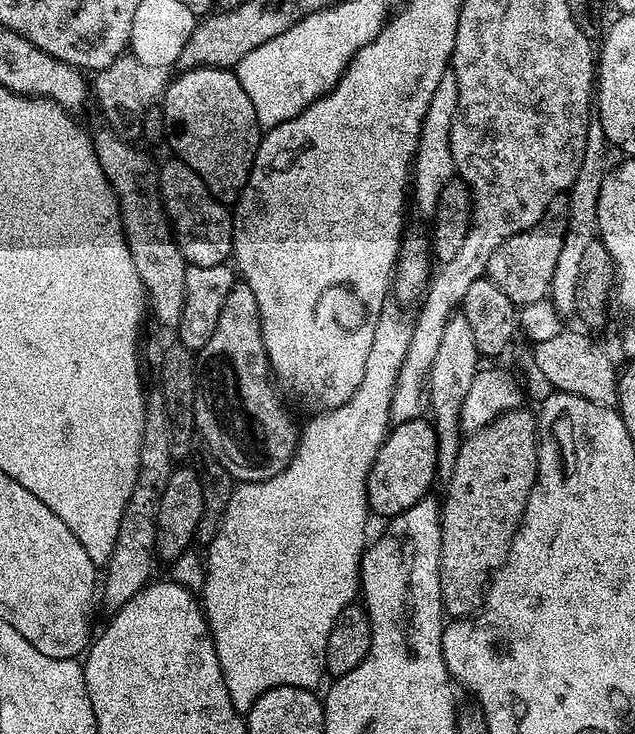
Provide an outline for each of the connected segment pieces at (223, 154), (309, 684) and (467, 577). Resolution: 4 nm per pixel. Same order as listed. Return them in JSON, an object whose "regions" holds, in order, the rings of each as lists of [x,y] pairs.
{"regions":[[[[194,68],[178,76],[162,101],[167,147],[172,147],[171,155],[186,162],[225,206],[235,205],[248,181],[262,135],[254,102],[242,90],[235,71],[227,68]]],[[[389,307],[380,313],[380,326],[378,335],[370,345],[370,354],[373,358],[380,356],[380,380],[371,384],[371,371],[362,374],[362,382],[358,382],[358,390],[350,394],[346,402],[337,408],[329,408],[321,411],[320,416],[316,416],[308,425],[299,429],[300,441],[296,443],[296,453],[291,462],[278,474],[269,480],[259,480],[258,482],[240,482],[233,487],[232,497],[226,506],[224,515],[219,521],[216,529],[214,542],[206,548],[206,571],[204,574],[204,587],[202,589],[202,607],[204,614],[208,618],[208,628],[212,632],[212,641],[218,654],[218,662],[222,666],[222,674],[226,682],[226,690],[230,694],[232,704],[237,712],[246,714],[254,706],[254,702],[266,690],[277,688],[278,686],[294,686],[295,688],[315,689],[316,683],[320,680],[320,675],[325,675],[326,669],[324,659],[326,658],[326,642],[330,638],[330,630],[342,614],[342,610],[347,604],[353,603],[360,592],[360,559],[364,557],[364,549],[368,536],[368,495],[366,494],[366,481],[370,474],[370,466],[376,460],[378,450],[384,444],[384,437],[390,431],[390,402],[394,398],[394,386],[398,382],[398,370],[402,370],[402,362],[406,362],[405,349],[410,346],[410,336],[412,334],[413,317],[403,316],[398,309]]],[[[525,410],[504,412],[482,430],[471,433],[461,443],[451,478],[446,481],[448,497],[442,500],[440,513],[440,593],[444,611],[452,618],[471,618],[484,604],[484,594],[496,571],[508,557],[514,534],[520,525],[530,490],[536,481],[538,420]]]]}

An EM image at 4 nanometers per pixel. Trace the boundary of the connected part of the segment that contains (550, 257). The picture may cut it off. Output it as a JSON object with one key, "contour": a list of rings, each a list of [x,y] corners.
{"contour":[[[562,198],[562,214],[560,212],[554,214],[554,230],[534,230],[534,226],[530,226],[530,230],[514,234],[514,238],[506,238],[506,242],[502,242],[502,246],[498,246],[494,254],[490,254],[487,279],[492,280],[494,286],[498,286],[498,290],[502,290],[502,294],[506,294],[506,298],[510,298],[510,302],[514,302],[517,306],[545,299],[552,285],[554,270],[558,266],[558,254],[562,254],[562,242],[566,238],[567,229],[568,202]]]}

